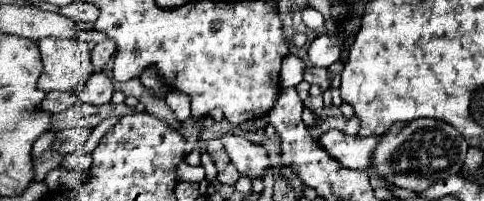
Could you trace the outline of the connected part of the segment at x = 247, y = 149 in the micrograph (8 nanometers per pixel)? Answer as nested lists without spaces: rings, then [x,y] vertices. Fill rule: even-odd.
[[[223,135],[221,141],[227,147],[231,163],[237,167],[241,175],[247,175],[249,179],[265,177],[271,163],[267,151],[261,145],[255,145],[245,137],[237,137],[237,135]]]

